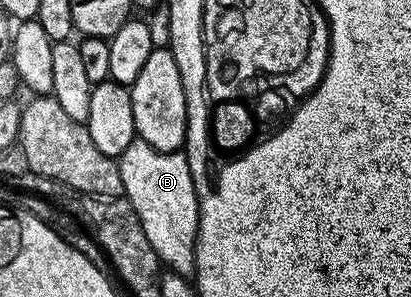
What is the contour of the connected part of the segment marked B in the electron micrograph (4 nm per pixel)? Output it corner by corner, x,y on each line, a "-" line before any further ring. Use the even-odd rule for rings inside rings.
136,137
117,158
123,194
141,220
144,233
161,264
171,272
189,278
195,269
195,243
198,239
199,201
191,167
185,152
160,152

